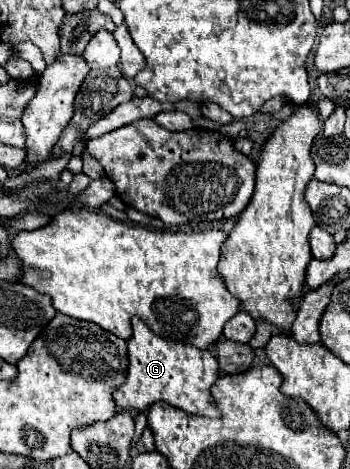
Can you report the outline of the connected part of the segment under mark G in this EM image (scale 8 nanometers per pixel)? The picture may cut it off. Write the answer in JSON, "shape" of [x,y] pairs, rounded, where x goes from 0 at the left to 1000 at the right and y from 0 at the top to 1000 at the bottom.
{"shape":[[[391,674],[374,678],[380,716],[363,725],[369,742],[369,789],[357,819],[346,819],[323,853],[351,874],[414,878],[437,857],[477,857],[500,870],[529,874],[534,883],[569,883],[614,891],[626,887],[597,827],[626,806],[620,763],[597,742],[563,742],[534,729],[500,729],[437,712]]]}

